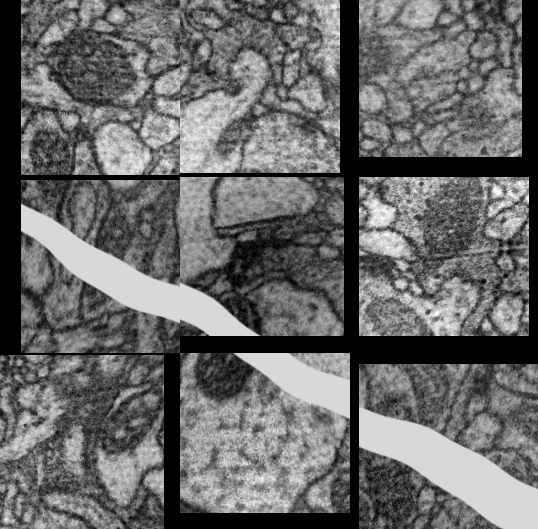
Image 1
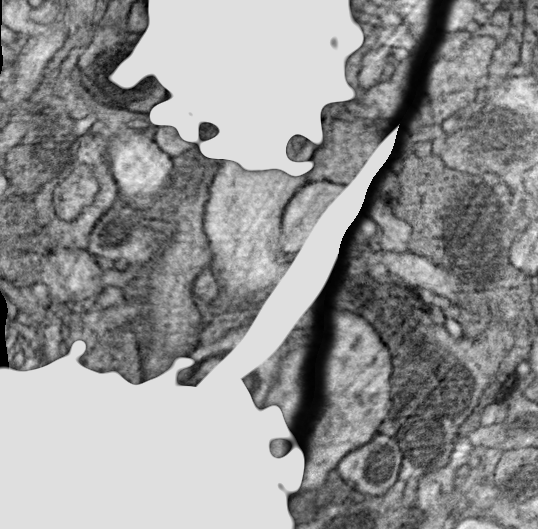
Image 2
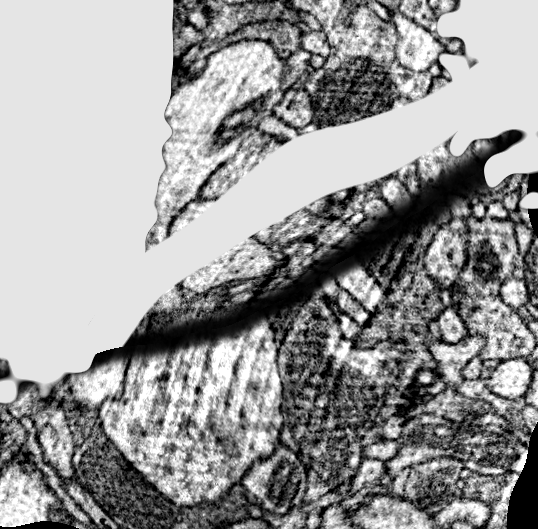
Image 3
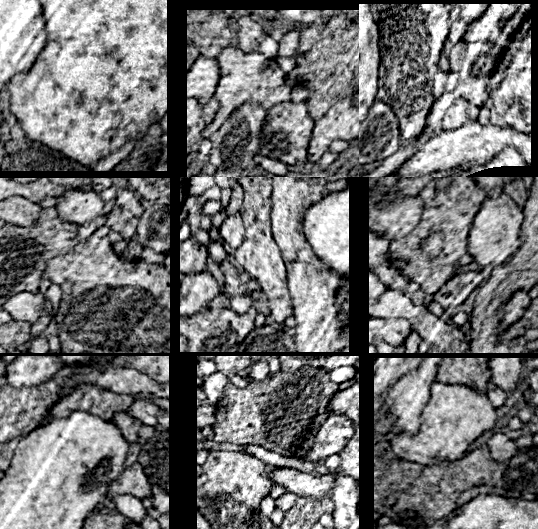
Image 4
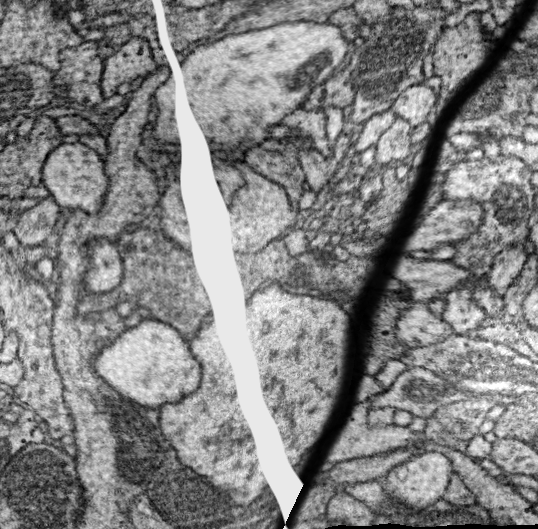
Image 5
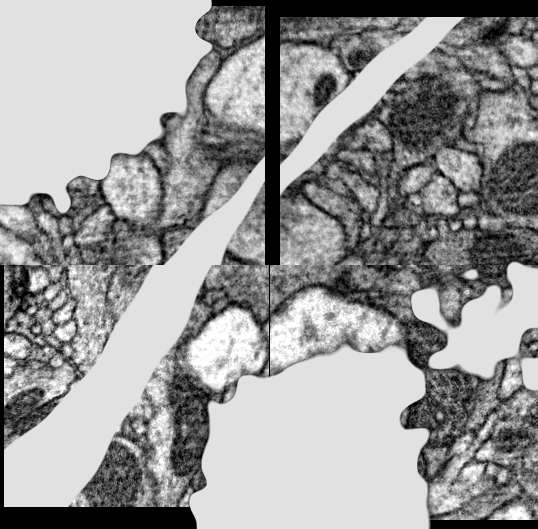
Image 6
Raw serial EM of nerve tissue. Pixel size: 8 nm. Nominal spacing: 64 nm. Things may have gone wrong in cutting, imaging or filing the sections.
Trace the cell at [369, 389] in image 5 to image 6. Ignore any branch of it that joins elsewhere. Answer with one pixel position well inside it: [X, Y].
[462, 442]

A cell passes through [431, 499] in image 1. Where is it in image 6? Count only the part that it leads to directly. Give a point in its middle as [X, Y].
[473, 474]

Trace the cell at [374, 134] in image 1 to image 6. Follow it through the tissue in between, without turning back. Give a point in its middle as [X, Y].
[414, 180]

